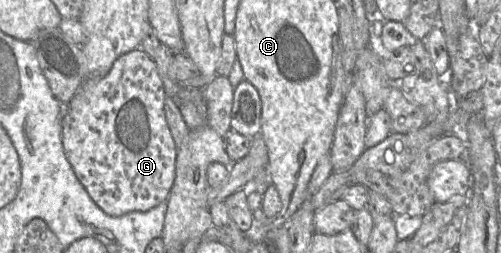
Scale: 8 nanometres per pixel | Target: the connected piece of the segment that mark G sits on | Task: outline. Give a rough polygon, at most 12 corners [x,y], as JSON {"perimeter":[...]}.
{"perimeter":[[136,48],[65,105],[65,155],[109,216],[168,198],[177,147]]}

